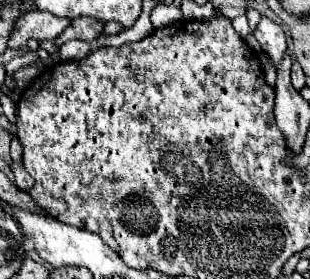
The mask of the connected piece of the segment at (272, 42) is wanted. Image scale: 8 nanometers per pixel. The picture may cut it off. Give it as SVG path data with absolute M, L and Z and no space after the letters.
M261 18L257 30L251 31L250 34L253 34L259 40L263 52L269 54L269 58L273 60L273 64L277 68L283 54L287 52L287 42L285 42L285 34L283 34L281 26L275 24L269 18Z

